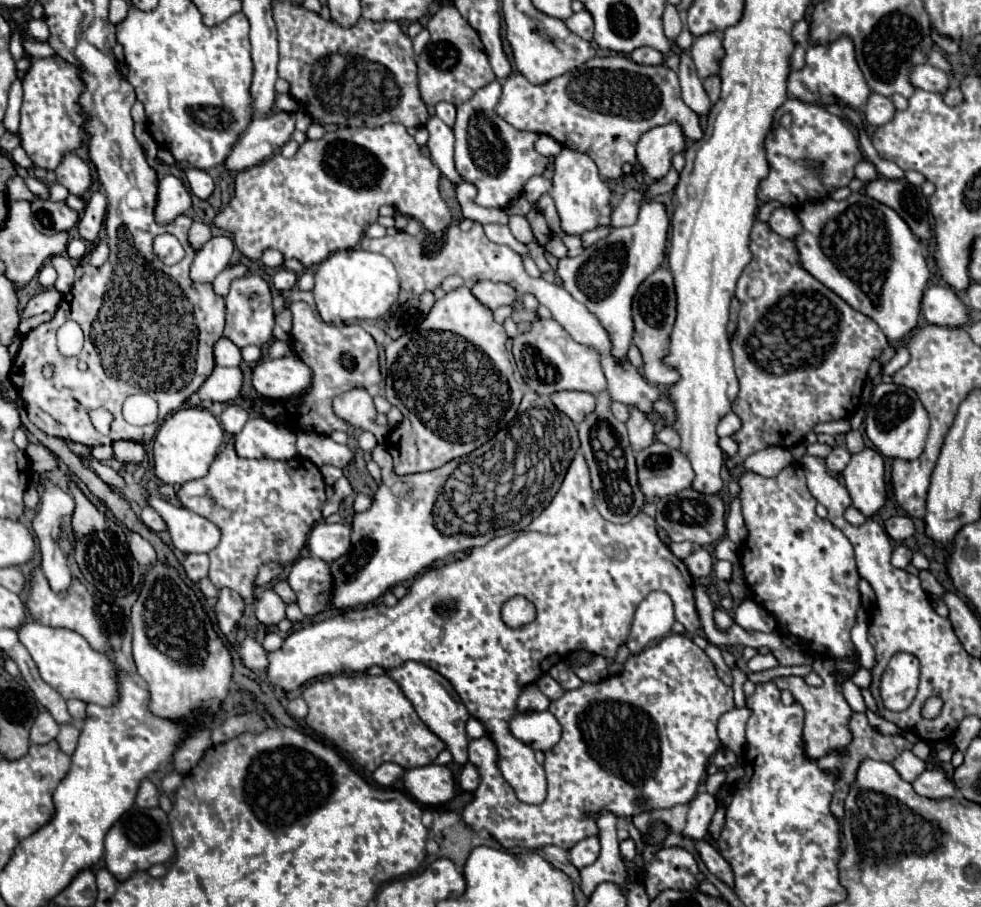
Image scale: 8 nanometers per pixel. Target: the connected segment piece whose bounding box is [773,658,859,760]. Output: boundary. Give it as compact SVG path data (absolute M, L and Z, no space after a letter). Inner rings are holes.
M815 659L812 663L812 669L823 679L821 688L813 688L813 686L805 686L805 680L799 676L785 676L785 678L777 678L773 680L777 684L777 688L783 690L791 690L793 698L803 706L805 710L805 748L807 754L811 758L821 758L829 752L837 752L837 754L847 754L847 742L851 742L851 730L847 730L847 718L851 718L853 710L849 708L849 704L843 698L841 692L841 684L845 680L849 680L859 668L857 660L833 660L825 659L820 663Z

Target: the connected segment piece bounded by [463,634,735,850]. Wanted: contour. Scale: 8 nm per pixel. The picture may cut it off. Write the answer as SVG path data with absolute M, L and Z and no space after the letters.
M669 634L667 638L663 638L661 642L657 642L655 646L649 646L647 650L643 650L639 656L629 656L627 662L625 662L625 668L623 668L623 672L621 672L619 676L609 676L609 678L605 678L603 682L595 682L595 684L589 684L589 682L587 682L587 684L583 684L581 688L569 690L569 692L563 694L563 698L551 702L549 710L551 710L551 712L557 716L557 720L561 722L561 726L563 726L563 736L561 736L561 740L559 740L557 746L553 746L551 750L545 752L545 764L543 764L543 766L545 766L545 772L547 772L547 798L545 798L543 804L537 804L537 806L525 804L525 802L521 802L521 800L515 796L513 788L505 782L505 778L501 776L501 772L499 772L499 768L497 768L497 764L495 764L495 760L493 760L493 750L491 750L491 740L489 740L489 736L481 736L481 738L477 738L477 740L471 740L471 742L469 742L469 762L477 766L477 770L479 770L479 774L481 774L481 784L479 784L479 788L475 790L473 802L469 802L469 804L465 806L465 810L463 810L463 820L465 820L473 830L477 830L477 832L479 832L479 830L487 830L491 836L495 836L495 838L499 840L499 844L501 844L503 848L515 848L515 846L519 846L519 848L543 848L543 846L555 844L555 846L561 846L561 848L565 848L565 850L571 850L571 848L573 848L577 842L581 842L583 838L587 838L587 836L597 836L597 834L599 834L597 824L595 824L595 820L591 818L591 814L595 814L595 812L611 810L611 812L615 812L617 816L623 818L623 816L635 816L635 814L639 814L639 812L643 812L643 810L673 808L673 806L677 806L677 804L687 804L687 802L695 796L695 792L697 792L697 788L699 788L699 784L701 784L701 778L703 778L703 774L705 774L705 764L709 762L709 758L711 758L711 756L717 752L717 748L719 748L717 720L719 720L727 710L731 710L731 708L735 708L735 704L733 704L733 690L731 690L729 686L725 686L725 684L719 680L719 676L717 676L713 664L711 664L711 660L707 658L707 654L705 654L699 646L695 646L687 636L683 636L683 634Z

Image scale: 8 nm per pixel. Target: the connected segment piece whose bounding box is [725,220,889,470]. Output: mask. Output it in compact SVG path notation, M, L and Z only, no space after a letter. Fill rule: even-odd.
M755 220L753 232L751 232L751 252L753 252L753 258L745 266L745 270L743 270L739 282L737 282L737 290L735 290L735 296L741 302L741 310L739 310L739 334L735 330L735 334L731 338L731 352L733 352L733 360L735 360L735 374L737 374L737 380L739 380L739 394L737 394L737 398L735 398L735 402L733 402L731 408L741 418L741 428L731 436L737 442L739 450L737 450L735 456L727 456L725 458L725 468L727 470L733 470L733 468L741 466L747 456L751 456L755 452L761 452L761 450L767 450L771 446L793 448L793 446L801 444L803 442L803 436L807 432L811 432L815 428L815 424L819 424L819 422L831 422L831 420L849 418L855 412L855 408L859 406L869 364L875 358L879 358L879 354L889 346L889 342L885 340L885 334L879 330L879 326L871 318L867 318L865 314L853 310L845 300L841 300L835 292L831 292L827 286L823 286L819 280L815 280L807 270L801 268L801 264L799 264L799 250L795 250L795 242L793 240L787 240L787 238L781 238L779 234L775 234L769 228L767 222ZM753 280L761 280L763 282L763 292L757 298L753 298L753 294L751 294Z

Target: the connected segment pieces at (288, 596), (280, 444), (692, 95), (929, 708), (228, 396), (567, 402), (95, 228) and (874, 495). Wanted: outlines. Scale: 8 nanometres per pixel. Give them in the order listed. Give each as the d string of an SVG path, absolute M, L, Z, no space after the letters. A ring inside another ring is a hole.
M280 580L280 582L276 583L273 590L276 594L279 594L279 598L281 598L285 604L291 604L291 602L295 602L295 600L297 600L295 592L291 590L291 586L289 586L286 580Z
M251 418L235 436L235 450L243 458L291 460L297 456L295 432L267 418Z
M687 52L681 54L681 66L679 66L679 82L683 90L683 102L697 114L697 116L707 116L711 110L709 96L703 90L703 82L697 76L695 64Z
M929 698L929 700L925 702L925 706L923 706L923 716L925 716L925 718L935 718L935 716L939 714L941 706L943 706L943 702L941 702L939 698Z
M217 366L213 374L203 382L199 388L201 400L213 400L213 402L229 402L239 396L243 384L243 372L241 368L221 368Z
M561 390L559 394L549 396L555 406L567 414L575 424L579 424L587 414L595 410L595 396L589 392L577 392L577 390Z
M95 192L89 198L89 202L87 202L87 206L85 206L85 210L77 222L77 232L83 240L89 240L89 242L97 240L97 234L99 234L103 220L105 220L105 210L107 210L105 194Z
M865 448L853 454L843 470L843 478L851 496L851 506L865 518L871 518L885 506L885 466L877 450Z

